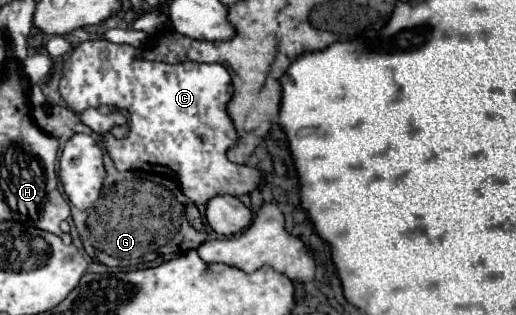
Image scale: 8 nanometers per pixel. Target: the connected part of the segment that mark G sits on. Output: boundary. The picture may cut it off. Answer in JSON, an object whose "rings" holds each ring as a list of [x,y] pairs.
{"rings":[[[106,157],[106,171],[108,177],[94,209],[78,211],[72,207],[74,225],[78,227],[86,253],[94,261],[110,267],[140,265],[154,261],[154,257],[158,255],[176,255],[188,249],[196,249],[198,243],[206,241],[208,231],[196,229],[188,223],[188,219],[184,217],[186,199],[182,195],[180,199],[176,199],[176,195],[168,191],[168,183],[160,183],[160,179],[164,177],[156,175],[144,179],[144,173],[136,171],[120,173],[114,169],[108,157]]]}

